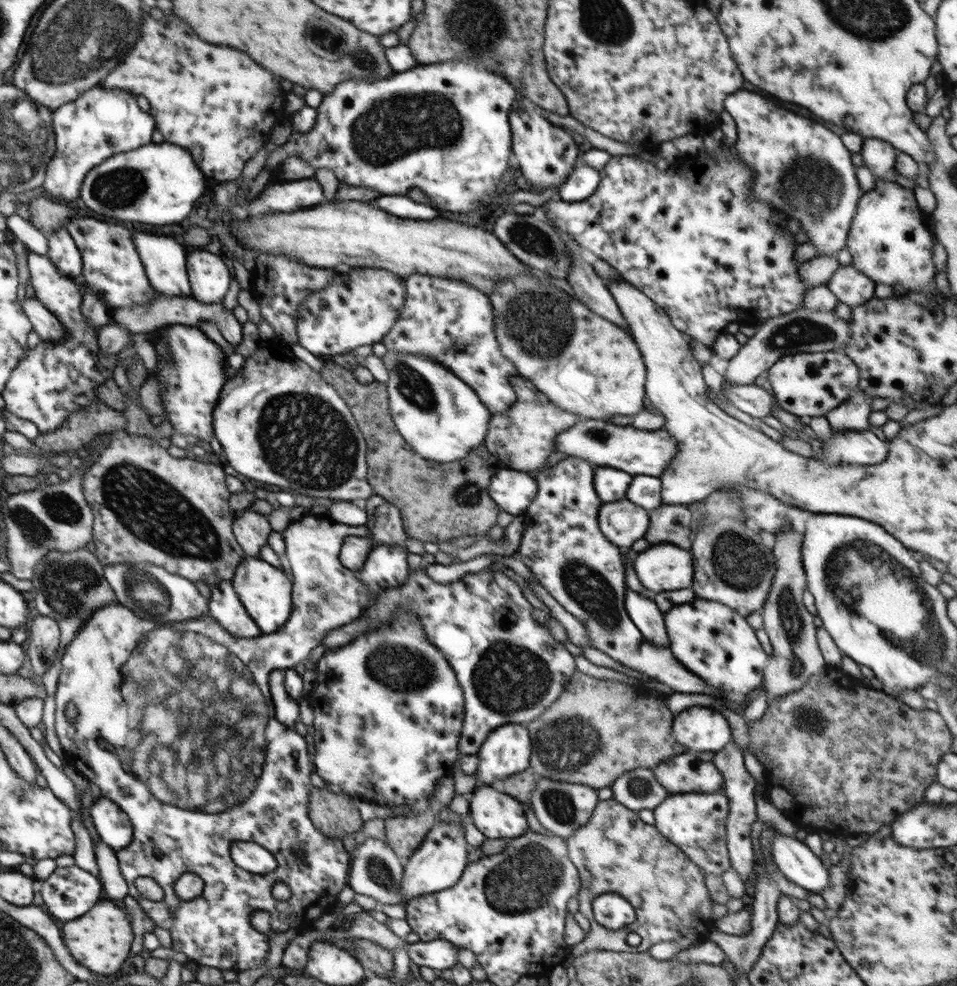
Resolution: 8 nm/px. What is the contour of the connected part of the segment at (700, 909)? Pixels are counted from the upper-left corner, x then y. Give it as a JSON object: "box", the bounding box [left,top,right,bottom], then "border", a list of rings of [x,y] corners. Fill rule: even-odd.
{"box":[567,798,715,957],"border":[[[613,798],[598,801],[592,817],[567,840],[568,858],[578,869],[582,881],[577,895],[579,911],[584,918],[588,918],[591,924],[591,931],[586,934],[585,938],[570,948],[570,954],[573,957],[584,955],[586,951],[592,950],[642,953],[648,951],[654,944],[665,940],[676,940],[683,949],[688,949],[691,944],[702,943],[714,928],[715,923],[710,919],[712,903],[701,868],[690,861],[680,848],[672,845],[653,825],[643,822],[636,811],[630,810]],[[608,893],[615,893],[624,898],[634,907],[637,914],[637,920],[620,931],[610,930],[598,924],[593,915],[594,899]],[[630,932],[636,932],[641,936],[642,940],[639,945],[628,945],[626,936]]]}

